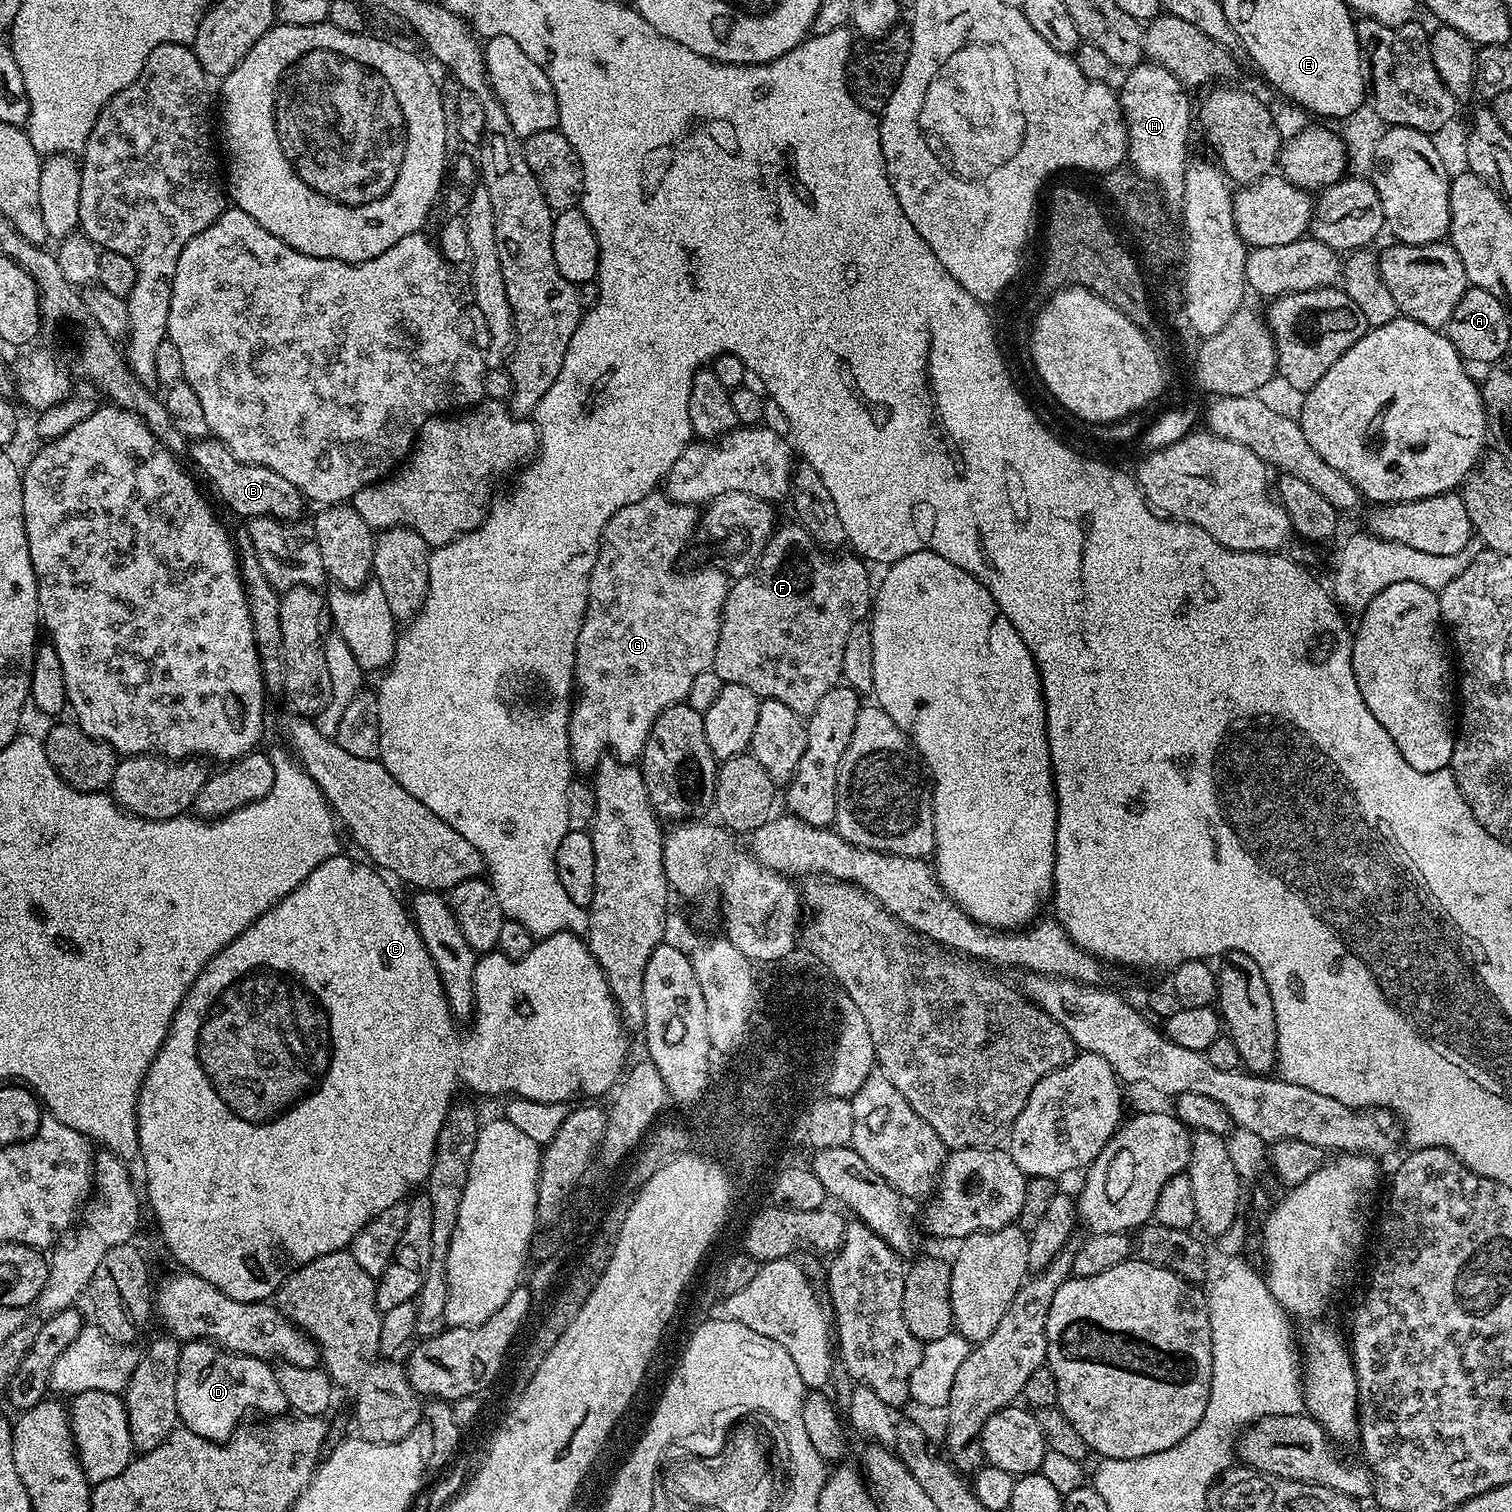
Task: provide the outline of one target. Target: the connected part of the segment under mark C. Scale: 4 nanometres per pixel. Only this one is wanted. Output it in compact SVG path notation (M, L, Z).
M338 854L322 862L322 866L315 868L274 907L263 912L243 934L234 938L234 942L230 942L211 960L202 974L198 974L182 998L138 1094L138 1160L144 1163L144 1184L148 1187L146 1204L156 1215L160 1236L183 1271L206 1278L210 1286L222 1290L222 1294L238 1302L259 1304L275 1297L292 1273L314 1262L314 1258L322 1254L347 1249L368 1220L373 1220L382 1214L382 1210L390 1210L390 1206L415 1193L428 1179L436 1135L442 1129L460 1084L472 1092L509 1092L509 1097L533 1100L539 1104L564 1104L571 1096L607 1097L617 1087L629 1063L629 1033L620 1019L620 1011L616 1008L612 991L608 989L604 971L587 943L574 932L543 937L533 943L526 958L511 960L499 950L487 953L486 960L496 964L496 1004L477 1003L470 1024L472 1029L459 1032L457 1021L448 1009L448 999L444 997L436 964L418 934L409 909L400 905L391 886L383 880L385 877L371 863L363 859L351 860L344 855Z

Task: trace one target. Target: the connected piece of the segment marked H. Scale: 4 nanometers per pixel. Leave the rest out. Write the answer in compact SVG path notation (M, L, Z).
M1141 62L1135 68L1127 69L1124 81L1118 87L1120 109L1128 127L1127 163L1132 171L1144 177L1153 185L1169 209L1179 209L1184 203L1184 187L1186 186L1186 170L1190 163L1188 156L1188 135L1194 128L1194 104L1188 101L1189 89L1160 64Z

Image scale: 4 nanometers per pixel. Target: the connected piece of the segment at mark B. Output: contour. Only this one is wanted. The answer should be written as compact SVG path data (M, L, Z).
M215 438L191 441L187 445L186 452L187 455L192 455L193 462L204 471L204 476L212 483L212 488L216 491L217 498L230 511L237 512L238 515L244 516L243 518L271 516L274 520L285 522L296 522L301 519L300 515L303 514L304 507L306 507L304 495L294 486L290 486L290 482L286 482L286 478L281 478L279 474L274 474L274 470L270 470L266 466L254 466L246 462L238 462L238 458L234 458L234 454L230 454L228 447Z

